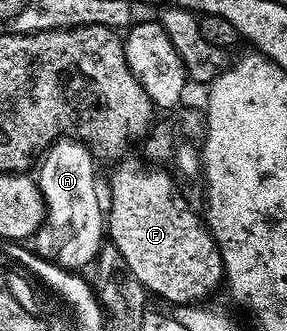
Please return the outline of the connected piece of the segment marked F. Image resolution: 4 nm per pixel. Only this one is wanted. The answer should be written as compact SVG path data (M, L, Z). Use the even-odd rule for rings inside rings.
M121 157L113 165L117 166L113 168L112 179L108 182L112 189L112 203L106 206L106 234L111 245L118 248L124 269L143 284L149 295L157 294L172 302L173 307L203 303L219 286L221 289L224 282L222 256L216 241L212 239L212 231L208 229L205 219L201 215L199 218L188 207L183 192L164 168L153 168L143 157L128 157Z

